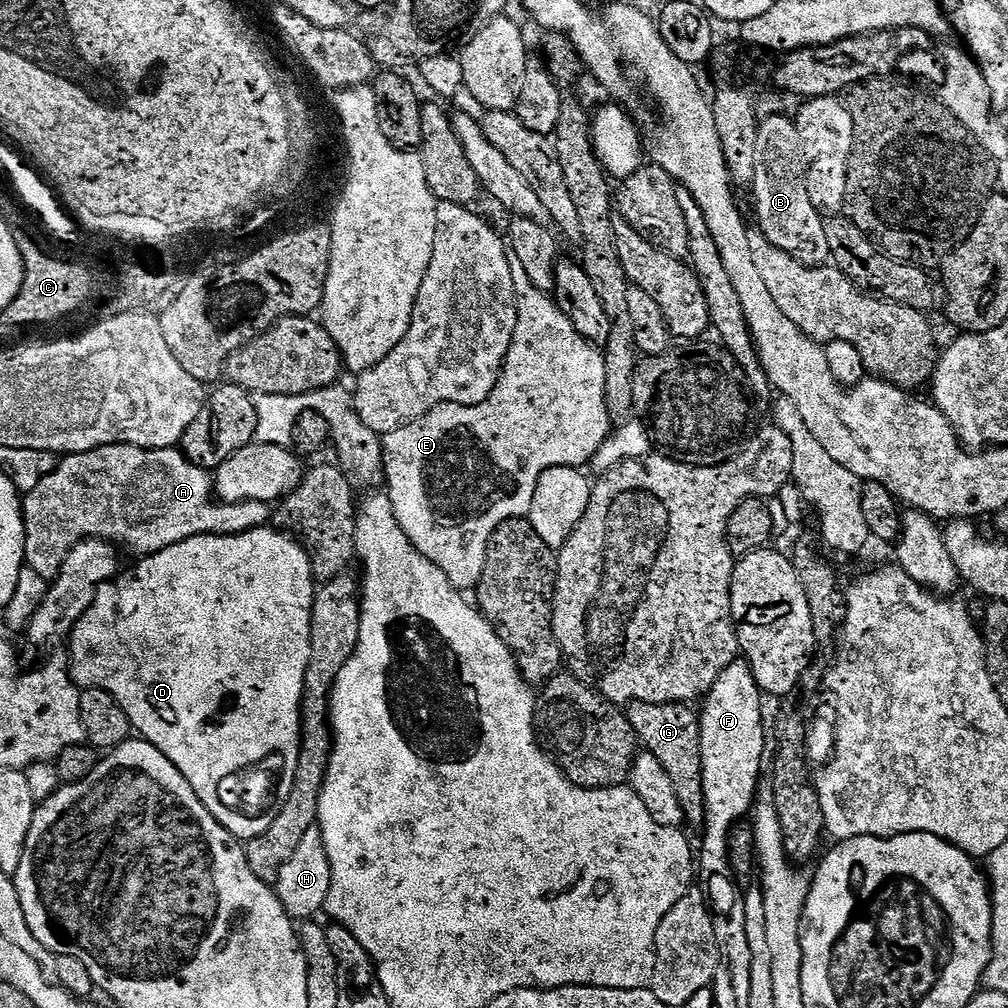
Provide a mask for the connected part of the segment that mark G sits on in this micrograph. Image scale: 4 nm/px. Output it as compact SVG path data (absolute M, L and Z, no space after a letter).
M636 704L627 709L626 715L628 721L632 724L632 731L636 733L639 743L642 745L643 751L654 754L654 758L658 758L658 762L662 762L662 770L666 770L667 776L670 777L670 783L674 786L674 794L678 794L678 802L684 811L684 819L690 825L703 825L704 823L704 795L702 794L702 782L700 778L700 722L695 711L691 712L688 704Z

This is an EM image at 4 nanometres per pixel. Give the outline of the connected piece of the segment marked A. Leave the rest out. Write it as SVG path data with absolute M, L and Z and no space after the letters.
M111 442L89 452L65 455L56 468L34 486L34 490L26 493L22 503L24 563L46 582L55 580L70 549L84 540L107 540L121 549L137 552L137 557L147 558L166 550L166 546L195 536L233 536L263 528L270 520L269 505L263 500L225 504L214 498L214 480L209 469L192 463L179 447L139 448L133 444Z

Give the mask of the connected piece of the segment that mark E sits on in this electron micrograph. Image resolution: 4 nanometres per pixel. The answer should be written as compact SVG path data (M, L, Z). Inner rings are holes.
M522 274L513 275L512 291L514 293L516 325L513 328L511 325L508 353L492 393L481 404L471 406L440 404L429 410L425 416L419 416L418 419L411 420L406 426L387 433L382 440L384 445L384 484L392 503L392 512L398 518L398 526L402 526L406 538L413 546L426 558L430 558L430 562L434 562L434 566L438 566L438 570L442 570L442 574L446 574L446 578L450 578L452 585L461 590L475 589L476 583L480 581L488 553L488 539L494 534L496 527L507 520L527 517L534 498L536 483L542 473L548 468L580 468L584 464L587 465L610 435L610 427L608 428L610 419L604 394L606 372L603 366L603 351L598 350L597 345L590 343L586 338L582 338L582 334L578 334L578 330L574 330L570 318L566 318L566 314L562 314L555 299L549 293L535 288L530 282L530 278L526 278ZM448 516L456 516L456 528L444 528L448 524Z

